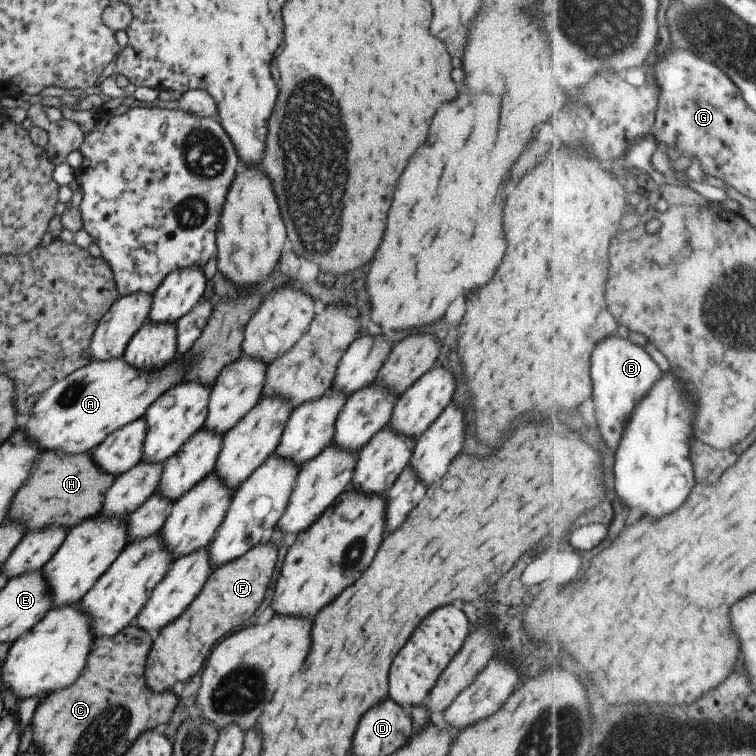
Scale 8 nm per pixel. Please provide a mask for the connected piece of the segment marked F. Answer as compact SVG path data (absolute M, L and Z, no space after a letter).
M263 540L235 560L213 568L197 596L176 619L161 627L152 641L144 666L146 686L158 693L171 689L175 682L188 682L197 674L217 640L237 630L257 610L273 576L275 562L276 546Z

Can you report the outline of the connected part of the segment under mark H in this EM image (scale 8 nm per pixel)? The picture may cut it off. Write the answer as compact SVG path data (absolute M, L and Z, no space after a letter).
M41 451L29 478L13 495L6 520L20 520L26 528L25 533L53 525L68 530L80 520L99 514L104 494L115 478L111 473L103 472L87 451L76 455Z

